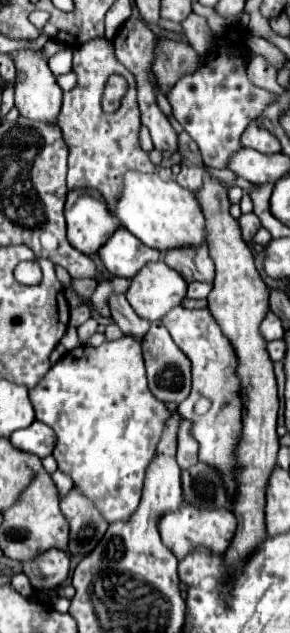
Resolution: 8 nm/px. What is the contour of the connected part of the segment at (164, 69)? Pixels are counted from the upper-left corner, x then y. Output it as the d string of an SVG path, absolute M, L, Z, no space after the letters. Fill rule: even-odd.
M158 38L158 44L154 46L154 50L156 50L156 56L152 60L152 70L164 92L168 92L168 88L184 72L194 72L194 68L198 68L198 54L186 42Z

